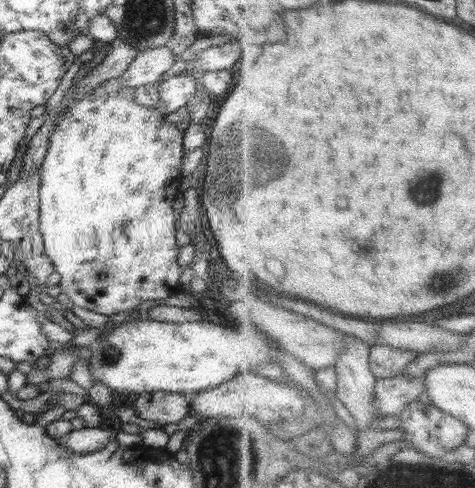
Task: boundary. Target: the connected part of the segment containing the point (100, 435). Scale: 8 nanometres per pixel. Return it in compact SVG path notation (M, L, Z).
M104 425L97 428L85 427L82 430L70 431L66 436L59 439L59 443L66 445L73 451L89 453L102 450L116 435L116 431Z

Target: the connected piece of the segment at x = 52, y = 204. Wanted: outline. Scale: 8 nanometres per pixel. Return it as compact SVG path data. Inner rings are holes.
M112 78L112 80L106 80L106 82L100 83L96 88L93 88L87 95L80 97L79 99L75 99L74 97L68 97L68 93L64 96L64 101L67 102L67 109L59 114L55 118L54 130L50 132L50 136L48 137L48 150L46 151L46 156L42 161L41 166L39 167L39 179L40 179L40 188L39 188L39 231L42 232L43 236L43 248L46 251L47 258L51 260L51 263L54 265L54 270L58 272L60 276L60 290L63 294L66 294L70 299L70 306L79 306L81 308L85 308L86 310L90 310L92 312L96 312L108 317L111 317L113 314L120 314L120 312L130 312L136 311L139 304L146 302L148 300L161 300L164 301L166 298L170 298L173 295L177 295L180 292L184 291L184 286L180 284L180 277L182 276L182 271L180 266L178 265L178 252L179 246L176 244L176 214L174 214L174 209L172 208L172 204L176 202L176 198L178 198L178 194L181 193L180 184L181 179L183 178L182 174L182 161L184 158L184 149L182 149L182 130L179 130L178 127L174 123L166 120L166 116L162 114L158 109L154 109L151 107L144 107L140 105L134 99L134 91L135 87L124 87L120 83L120 78Z

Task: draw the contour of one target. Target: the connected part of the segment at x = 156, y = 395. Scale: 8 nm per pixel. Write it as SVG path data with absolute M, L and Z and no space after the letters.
M154 391L140 393L131 407L141 419L159 425L178 424L189 416L188 396L183 393Z

